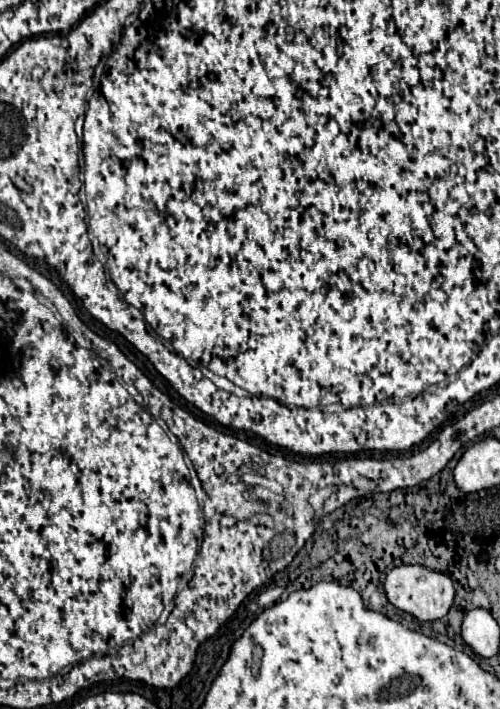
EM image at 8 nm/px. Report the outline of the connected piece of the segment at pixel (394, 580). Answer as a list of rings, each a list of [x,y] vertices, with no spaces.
[[[400,565],[394,567],[384,583],[386,589],[386,597],[390,599],[390,603],[394,603],[398,609],[412,613],[414,617],[418,617],[420,621],[434,621],[434,619],[442,619],[452,601],[454,601],[454,583],[452,579],[442,573],[442,571],[434,571],[422,565]]]

